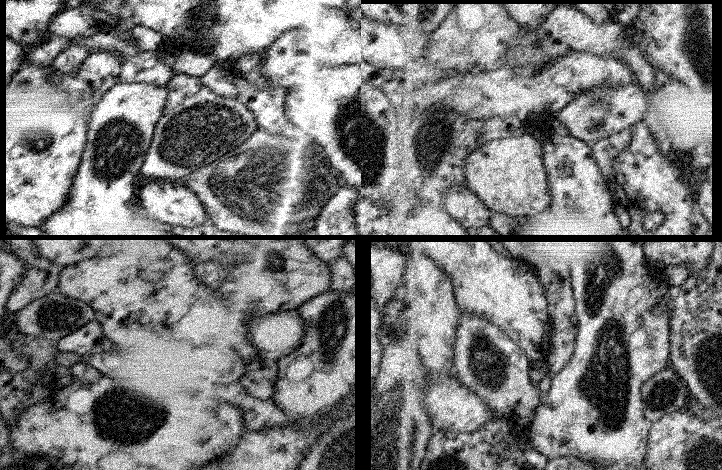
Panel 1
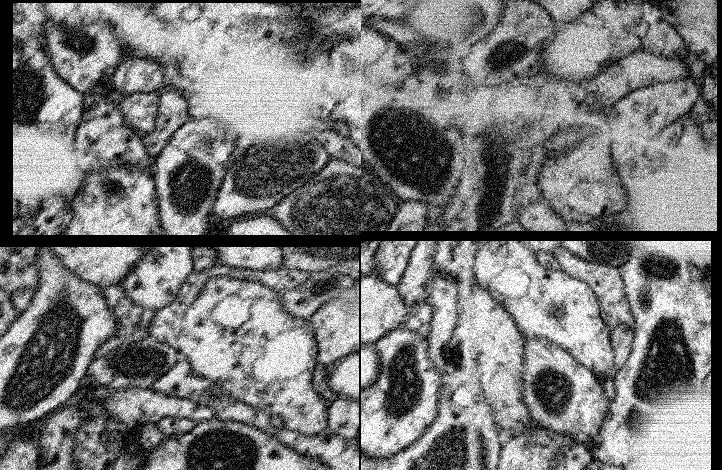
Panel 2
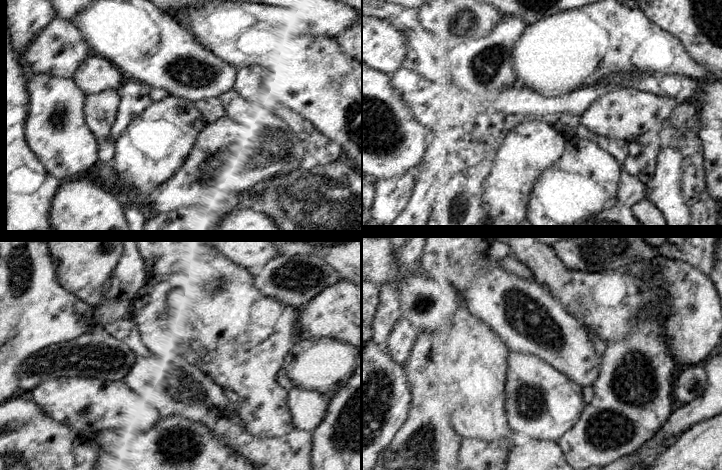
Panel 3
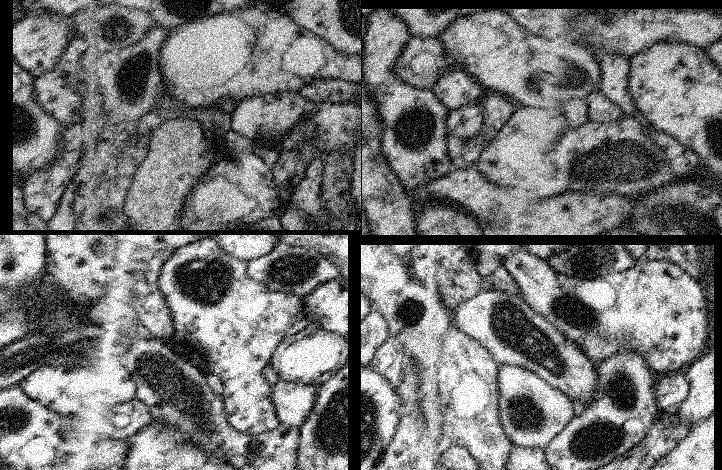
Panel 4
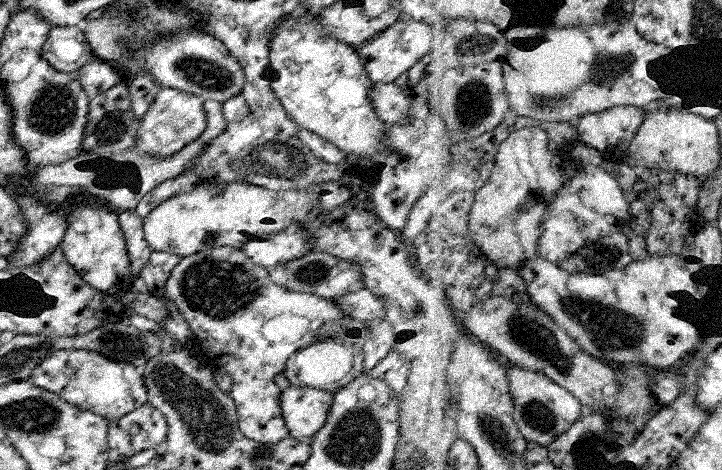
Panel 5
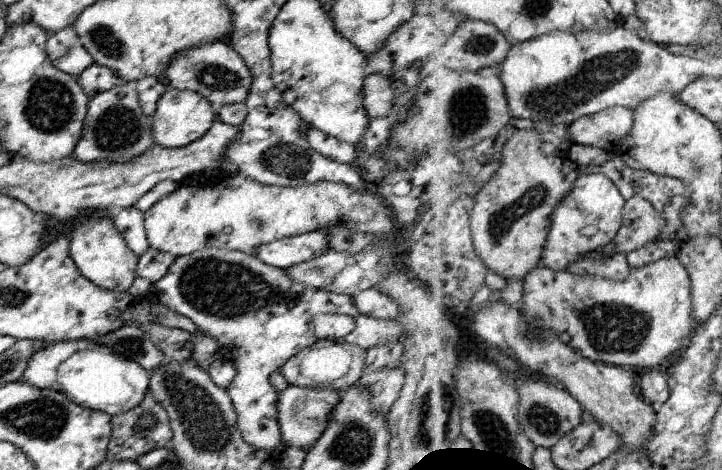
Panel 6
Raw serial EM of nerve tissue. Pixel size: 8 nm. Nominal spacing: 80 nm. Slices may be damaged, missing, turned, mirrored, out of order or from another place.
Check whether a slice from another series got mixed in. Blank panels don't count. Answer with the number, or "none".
none

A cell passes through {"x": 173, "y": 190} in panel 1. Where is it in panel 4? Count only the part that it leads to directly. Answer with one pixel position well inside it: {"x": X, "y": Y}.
{"x": 247, "y": 240}

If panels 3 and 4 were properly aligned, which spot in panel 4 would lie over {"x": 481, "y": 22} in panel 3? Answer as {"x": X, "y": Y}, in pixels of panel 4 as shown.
{"x": 130, "y": 26}

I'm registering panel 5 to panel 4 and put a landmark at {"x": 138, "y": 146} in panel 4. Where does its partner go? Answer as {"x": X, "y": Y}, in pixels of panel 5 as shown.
{"x": 485, "y": 159}

